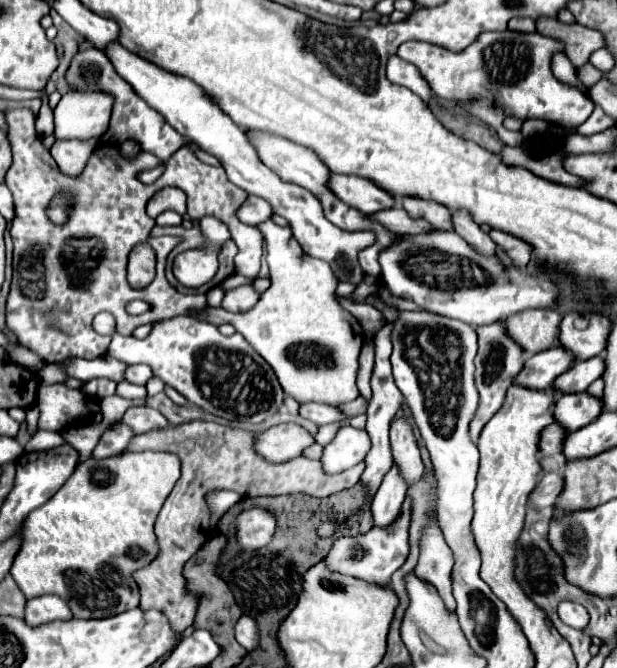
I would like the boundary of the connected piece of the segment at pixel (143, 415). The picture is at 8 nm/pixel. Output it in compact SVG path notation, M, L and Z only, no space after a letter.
M149 406L129 408L125 412L125 416L121 418L121 422L125 422L135 434L145 434L145 432L151 432L151 430L163 430L163 428L171 426L159 410L149 408Z

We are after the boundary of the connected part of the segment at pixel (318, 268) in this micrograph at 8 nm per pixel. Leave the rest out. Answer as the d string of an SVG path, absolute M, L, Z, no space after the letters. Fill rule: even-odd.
M269 220L269 222L263 222L259 230L263 230L263 236L267 242L267 264L271 272L269 290L261 294L261 302L257 302L253 310L233 314L223 308L215 308L213 314L207 318L207 322L215 326L225 324L225 322L233 324L235 330L243 334L247 342L269 362L283 392L293 396L297 402L321 402L321 404L339 406L339 404L355 400L359 396L355 380L357 380L357 370L359 370L359 352L363 346L363 328L351 312L343 310L337 304L335 288L339 280L335 278L327 262L309 258L301 250L299 242L293 238L289 228L281 228L273 220Z

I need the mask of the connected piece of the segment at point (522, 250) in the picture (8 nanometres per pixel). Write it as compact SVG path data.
M493 230L489 236L493 238L493 242L497 246L501 246L507 252L507 256L513 262L517 262L517 266L527 266L529 264L531 252L533 252L531 244L527 244L521 238L515 238L515 236L507 234L507 232L501 232L501 230Z

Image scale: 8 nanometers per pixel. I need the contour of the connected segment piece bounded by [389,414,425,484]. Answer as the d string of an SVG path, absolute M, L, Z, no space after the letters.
M399 414L399 418L391 424L391 450L393 450L393 460L401 466L401 474L405 474L407 484L417 482L423 474L423 462L419 454L419 444L413 434L413 426L409 424L405 414Z

